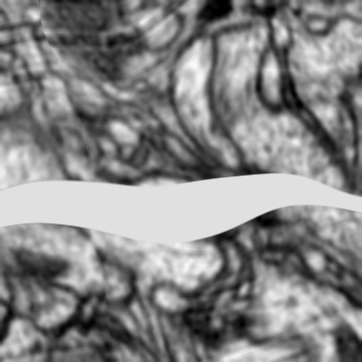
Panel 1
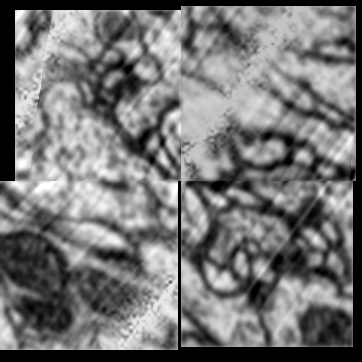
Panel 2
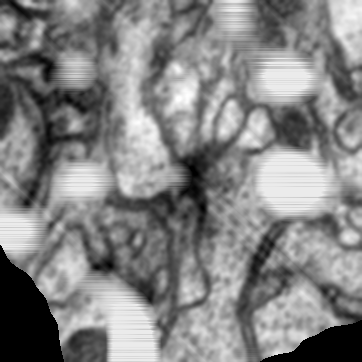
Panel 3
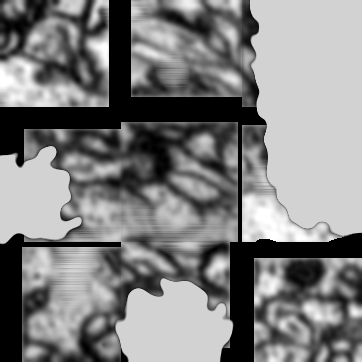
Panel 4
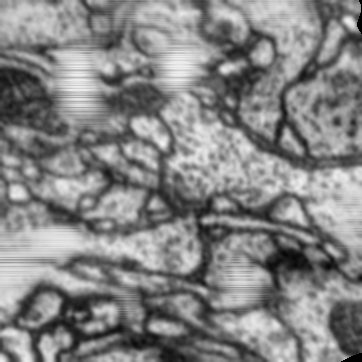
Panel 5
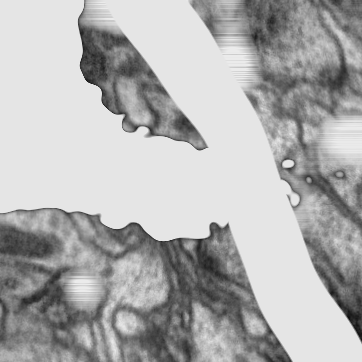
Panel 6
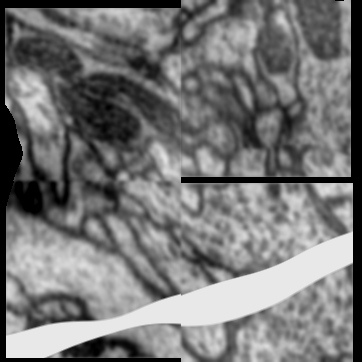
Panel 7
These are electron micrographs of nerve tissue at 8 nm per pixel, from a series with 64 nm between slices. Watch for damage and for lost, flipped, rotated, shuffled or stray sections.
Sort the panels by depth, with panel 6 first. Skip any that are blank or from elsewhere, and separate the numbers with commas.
6, 1, 4, 3, 5, 2, 7

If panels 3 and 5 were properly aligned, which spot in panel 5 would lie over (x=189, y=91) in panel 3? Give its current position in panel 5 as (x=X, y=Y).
(x=112, y=194)

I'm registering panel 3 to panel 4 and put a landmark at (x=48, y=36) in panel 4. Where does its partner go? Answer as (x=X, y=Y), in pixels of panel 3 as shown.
(x=74, y=51)

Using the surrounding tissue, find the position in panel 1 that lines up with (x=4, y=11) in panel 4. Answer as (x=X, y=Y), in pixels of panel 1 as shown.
(x=92, y=345)

